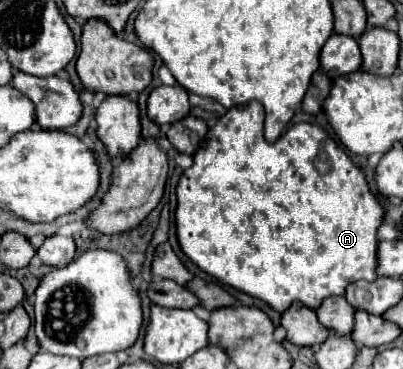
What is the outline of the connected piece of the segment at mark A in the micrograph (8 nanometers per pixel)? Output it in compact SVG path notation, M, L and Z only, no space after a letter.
M248 102L242 106L234 106L228 112L224 112L216 126L208 130L206 138L202 140L202 146L198 148L198 152L194 154L194 164L182 172L178 186L176 186L176 198L178 198L178 206L176 206L176 236L178 236L178 244L182 248L182 252L206 274L214 276L218 282L232 286L240 292L246 292L262 302L266 302L272 310L276 312L284 312L294 300L302 302L304 306L310 308L318 308L322 304L322 300L326 296L342 296L346 286L356 282L356 280L368 280L372 282L376 278L376 230L382 224L382 206L378 204L378 200L372 196L372 192L368 190L368 184L362 176L362 172L350 162L350 158L346 156L344 148L332 140L322 128L314 126L314 124L296 124L292 126L286 134L282 134L276 142L266 142L264 138L264 110L260 102Z

